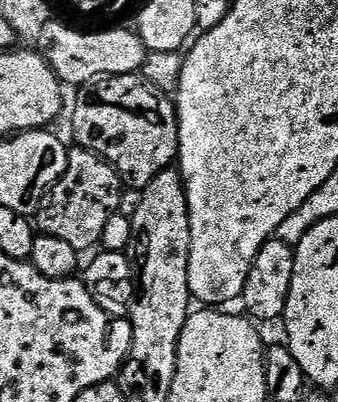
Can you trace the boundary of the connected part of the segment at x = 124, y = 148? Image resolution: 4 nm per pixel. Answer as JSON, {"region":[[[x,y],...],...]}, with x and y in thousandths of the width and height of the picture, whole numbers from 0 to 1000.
{"region":[[[411,184],[382,189],[322,189],[284,199],[222,249],[222,281],[210,289],[210,328],[222,336],[219,356],[240,368],[260,368],[340,418],[355,450],[402,473],[432,468],[464,433],[497,425],[524,388],[524,291],[518,261],[479,229],[462,224]]]}

